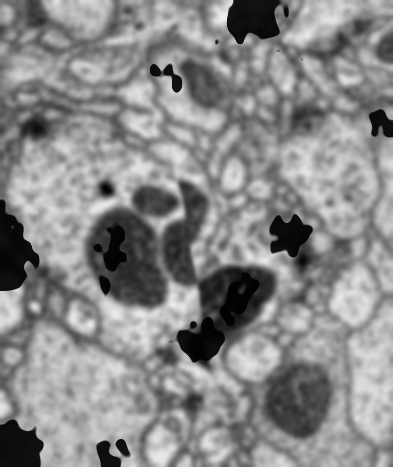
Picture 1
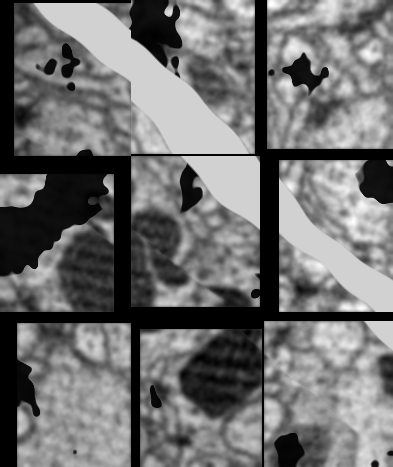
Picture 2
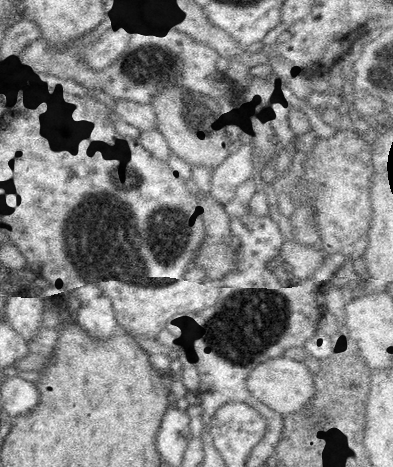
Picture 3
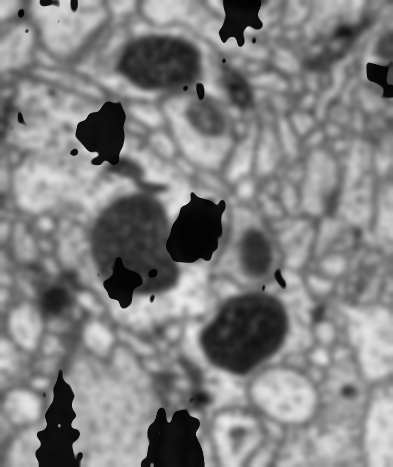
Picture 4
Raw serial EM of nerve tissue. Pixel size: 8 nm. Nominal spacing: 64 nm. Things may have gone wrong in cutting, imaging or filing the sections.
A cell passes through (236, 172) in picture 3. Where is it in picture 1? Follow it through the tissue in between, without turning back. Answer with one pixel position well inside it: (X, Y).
(233, 177)

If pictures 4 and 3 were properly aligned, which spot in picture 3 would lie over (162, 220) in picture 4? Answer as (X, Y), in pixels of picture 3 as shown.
(132, 218)

